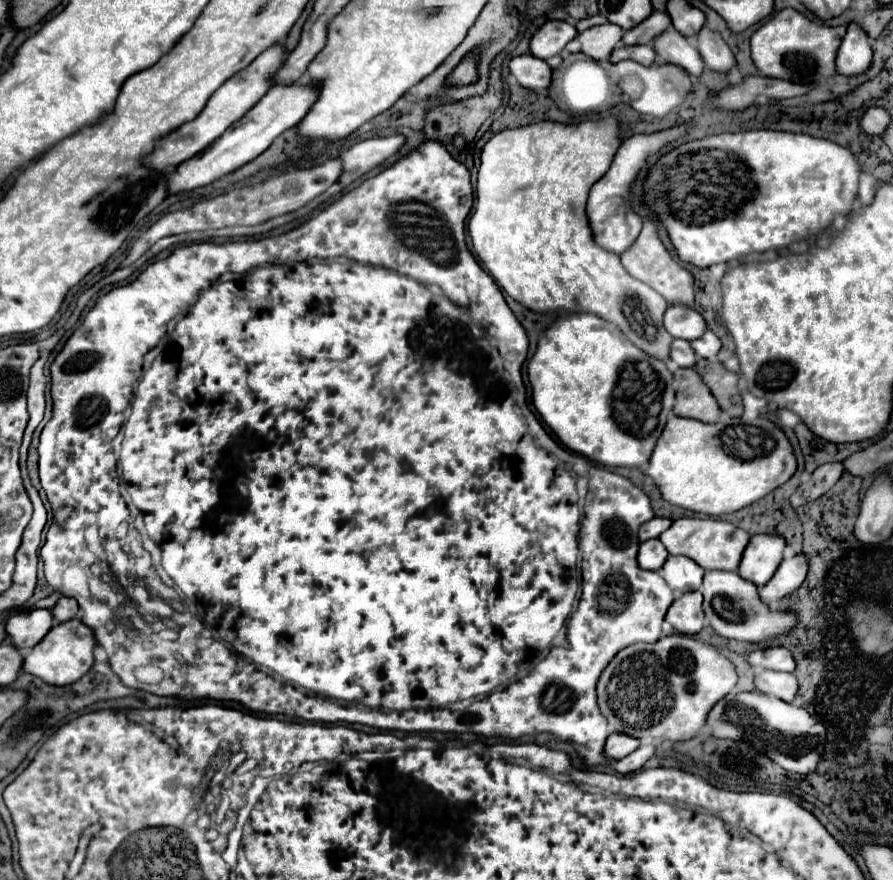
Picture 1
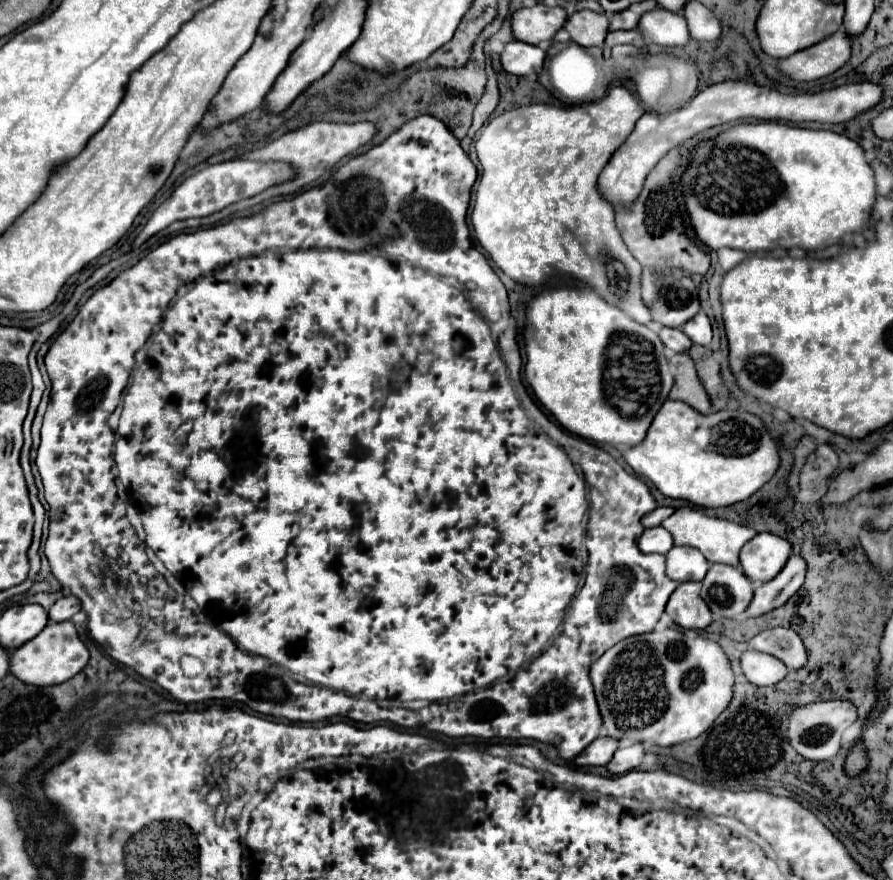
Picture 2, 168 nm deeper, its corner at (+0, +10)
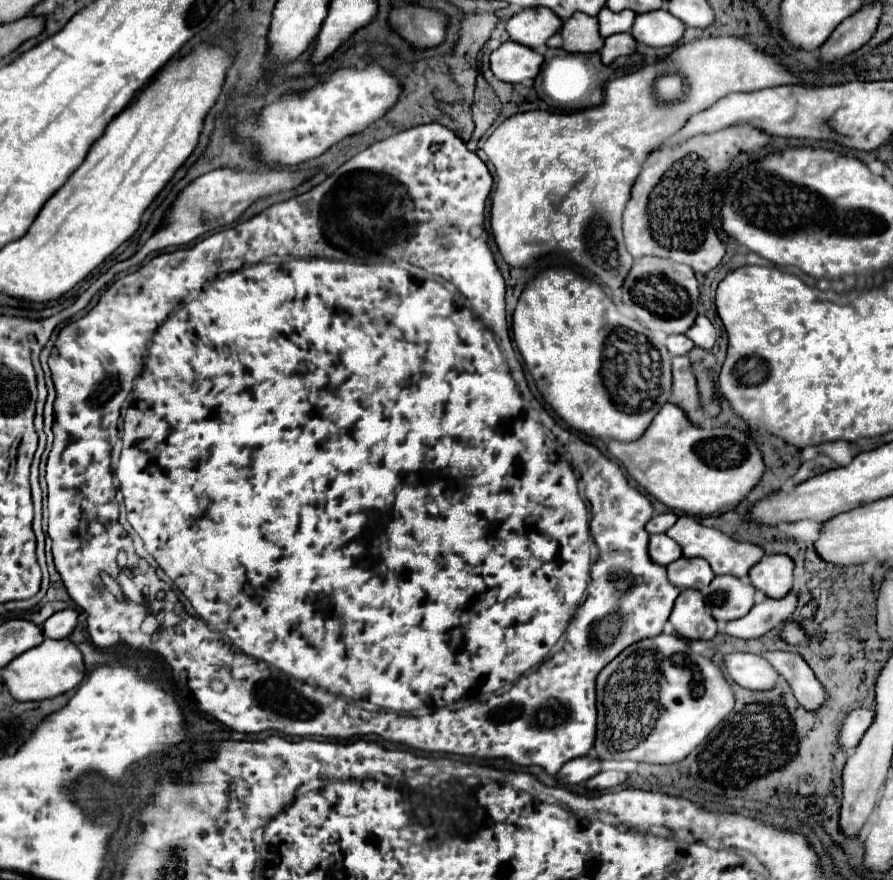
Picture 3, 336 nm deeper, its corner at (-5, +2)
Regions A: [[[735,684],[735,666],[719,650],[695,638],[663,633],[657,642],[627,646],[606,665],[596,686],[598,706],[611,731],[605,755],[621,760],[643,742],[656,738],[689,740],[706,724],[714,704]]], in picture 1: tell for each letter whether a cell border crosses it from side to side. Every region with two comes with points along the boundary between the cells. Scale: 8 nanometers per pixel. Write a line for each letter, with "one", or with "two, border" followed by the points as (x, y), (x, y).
A: two, border (611, 732), (620, 731), (637, 737), (642, 742)

